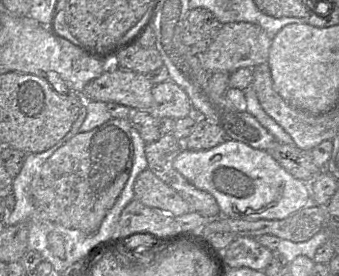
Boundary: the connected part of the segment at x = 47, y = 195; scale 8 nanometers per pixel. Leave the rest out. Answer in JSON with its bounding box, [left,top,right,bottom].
[31,118,148,235]

